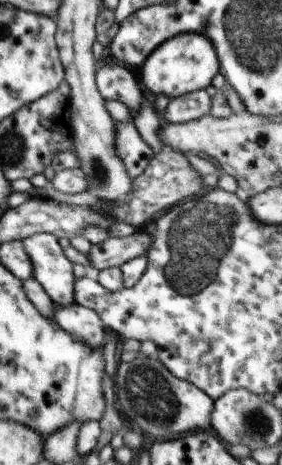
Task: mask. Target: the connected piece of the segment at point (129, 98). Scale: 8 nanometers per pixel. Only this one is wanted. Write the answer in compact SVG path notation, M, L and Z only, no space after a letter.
M109 60L103 61L98 66L95 81L104 99L120 101L132 112L139 113L146 92L140 86L137 76L129 69Z

